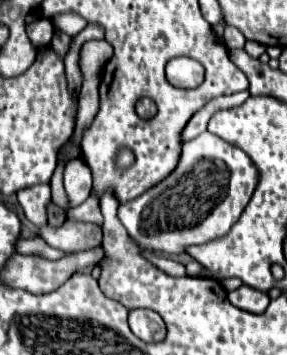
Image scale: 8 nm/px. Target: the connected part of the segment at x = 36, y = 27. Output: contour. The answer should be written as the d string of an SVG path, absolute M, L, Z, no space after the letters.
M39 18L39 20L35 20L35 22L31 22L27 26L27 34L29 34L35 48L47 46L51 42L51 38L53 38L53 32L55 32L53 24L47 18Z

